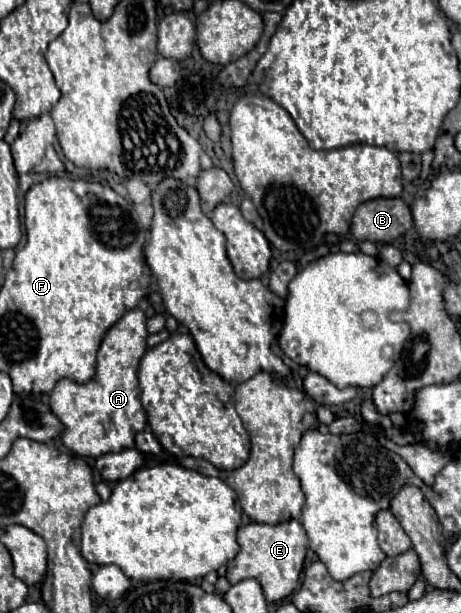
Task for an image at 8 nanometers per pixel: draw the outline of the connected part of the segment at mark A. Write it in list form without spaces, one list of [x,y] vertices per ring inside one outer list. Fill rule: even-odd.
[[[139,307],[127,311],[101,341],[95,377],[87,383],[61,379],[51,391],[51,409],[65,425],[63,443],[75,455],[97,459],[105,453],[135,447],[135,435],[147,425],[147,413],[141,405],[137,381],[139,361],[147,351],[145,321],[145,313]]]

